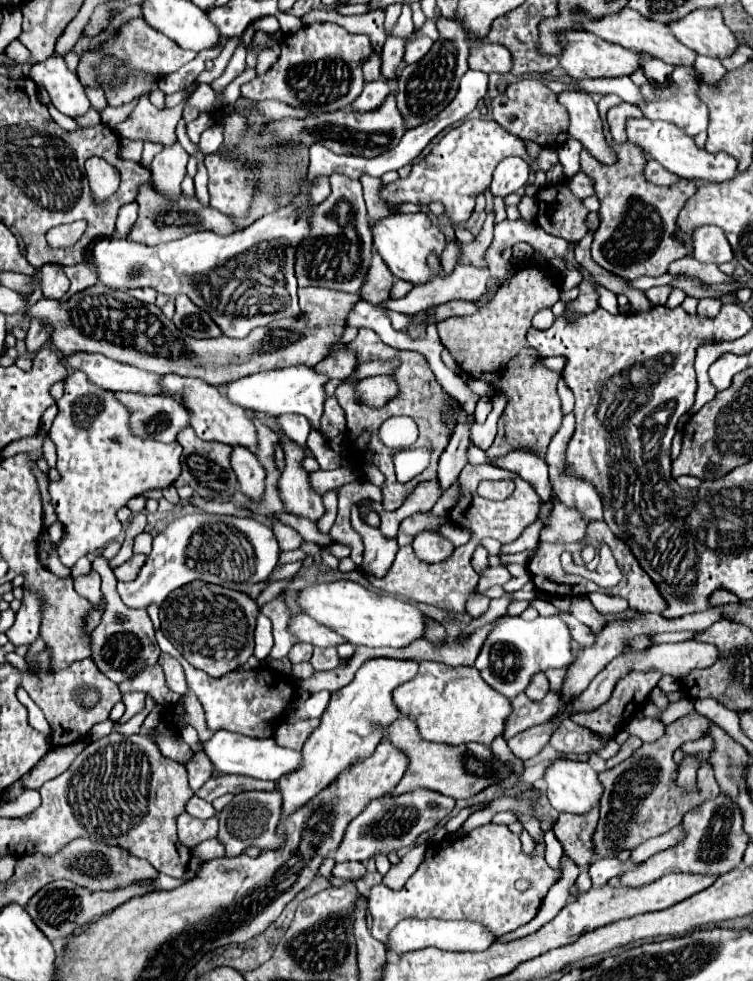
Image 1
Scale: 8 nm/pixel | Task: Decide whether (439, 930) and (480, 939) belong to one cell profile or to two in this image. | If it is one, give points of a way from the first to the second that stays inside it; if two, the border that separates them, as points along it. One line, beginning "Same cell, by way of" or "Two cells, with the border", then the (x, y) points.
Same cell, by way of (460, 938)

